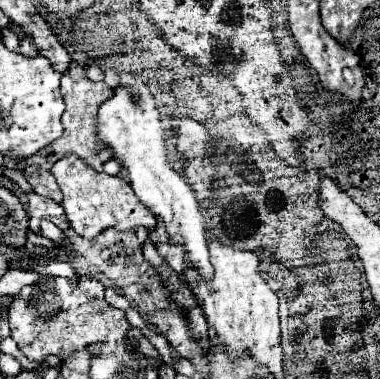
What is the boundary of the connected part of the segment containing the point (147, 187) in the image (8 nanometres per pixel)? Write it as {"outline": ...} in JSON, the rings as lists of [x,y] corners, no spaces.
{"outline":[[[120,73],[122,87],[114,89],[114,97],[100,107],[98,115],[98,137],[112,147],[114,159],[124,161],[128,181],[138,199],[160,217],[166,225],[166,233],[174,245],[182,245],[188,265],[192,265],[204,281],[212,279],[212,263],[208,255],[206,227],[200,213],[194,189],[178,175],[166,159],[166,141],[162,133],[162,119],[154,105],[154,97],[142,79],[132,73]]]}

